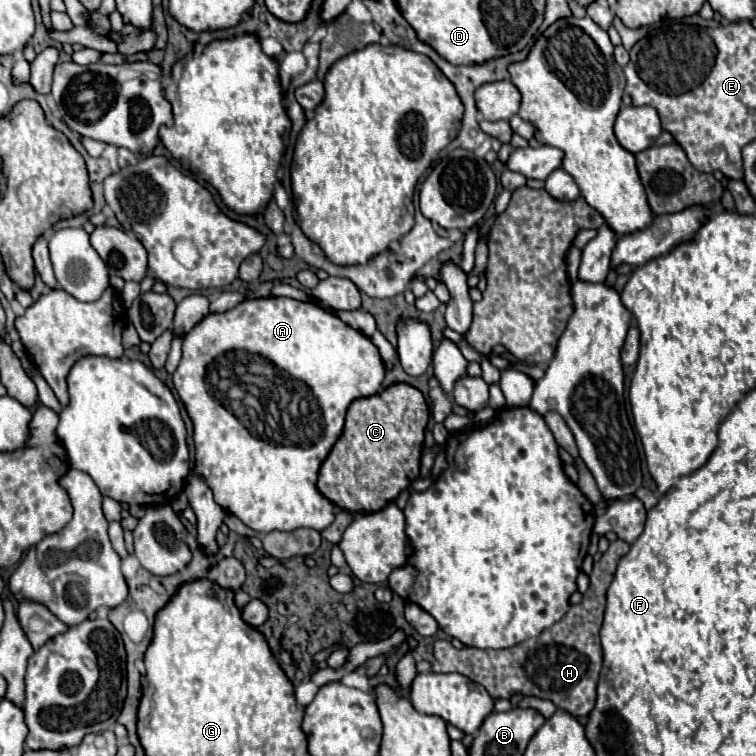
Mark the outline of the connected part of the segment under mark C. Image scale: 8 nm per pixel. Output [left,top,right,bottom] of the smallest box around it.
[319,383,429,513]

